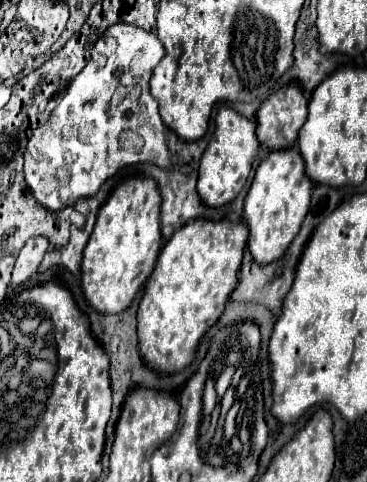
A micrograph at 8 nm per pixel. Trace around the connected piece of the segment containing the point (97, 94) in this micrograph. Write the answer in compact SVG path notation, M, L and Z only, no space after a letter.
M127 23L111 25L111 29L97 39L89 63L75 79L71 79L49 121L33 131L25 147L25 181L39 205L53 213L61 211L79 199L95 195L109 177L127 165L153 163L165 171L173 169L165 139L165 123L159 115L155 97L149 93L151 73L161 61L163 51L165 49L155 33Z

